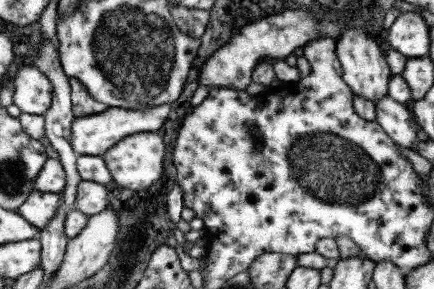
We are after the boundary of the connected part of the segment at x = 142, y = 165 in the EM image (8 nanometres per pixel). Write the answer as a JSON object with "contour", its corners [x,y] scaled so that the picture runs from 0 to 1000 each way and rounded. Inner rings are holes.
{"contour":[[[316,457],[272,481],[272,491],[230,543],[251,588],[256,626],[267,644],[295,661],[327,657],[364,623],[373,602],[378,491],[357,457]]]}

